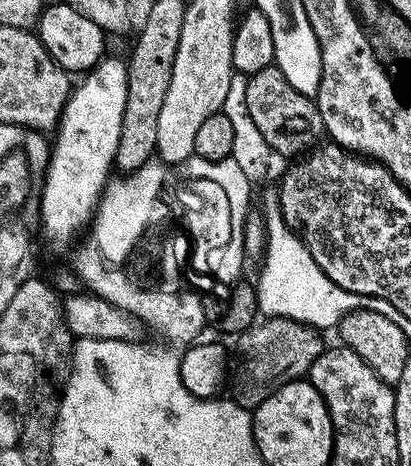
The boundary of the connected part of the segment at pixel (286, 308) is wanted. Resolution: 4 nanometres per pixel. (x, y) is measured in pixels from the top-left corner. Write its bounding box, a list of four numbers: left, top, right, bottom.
[255,201,359,330]

